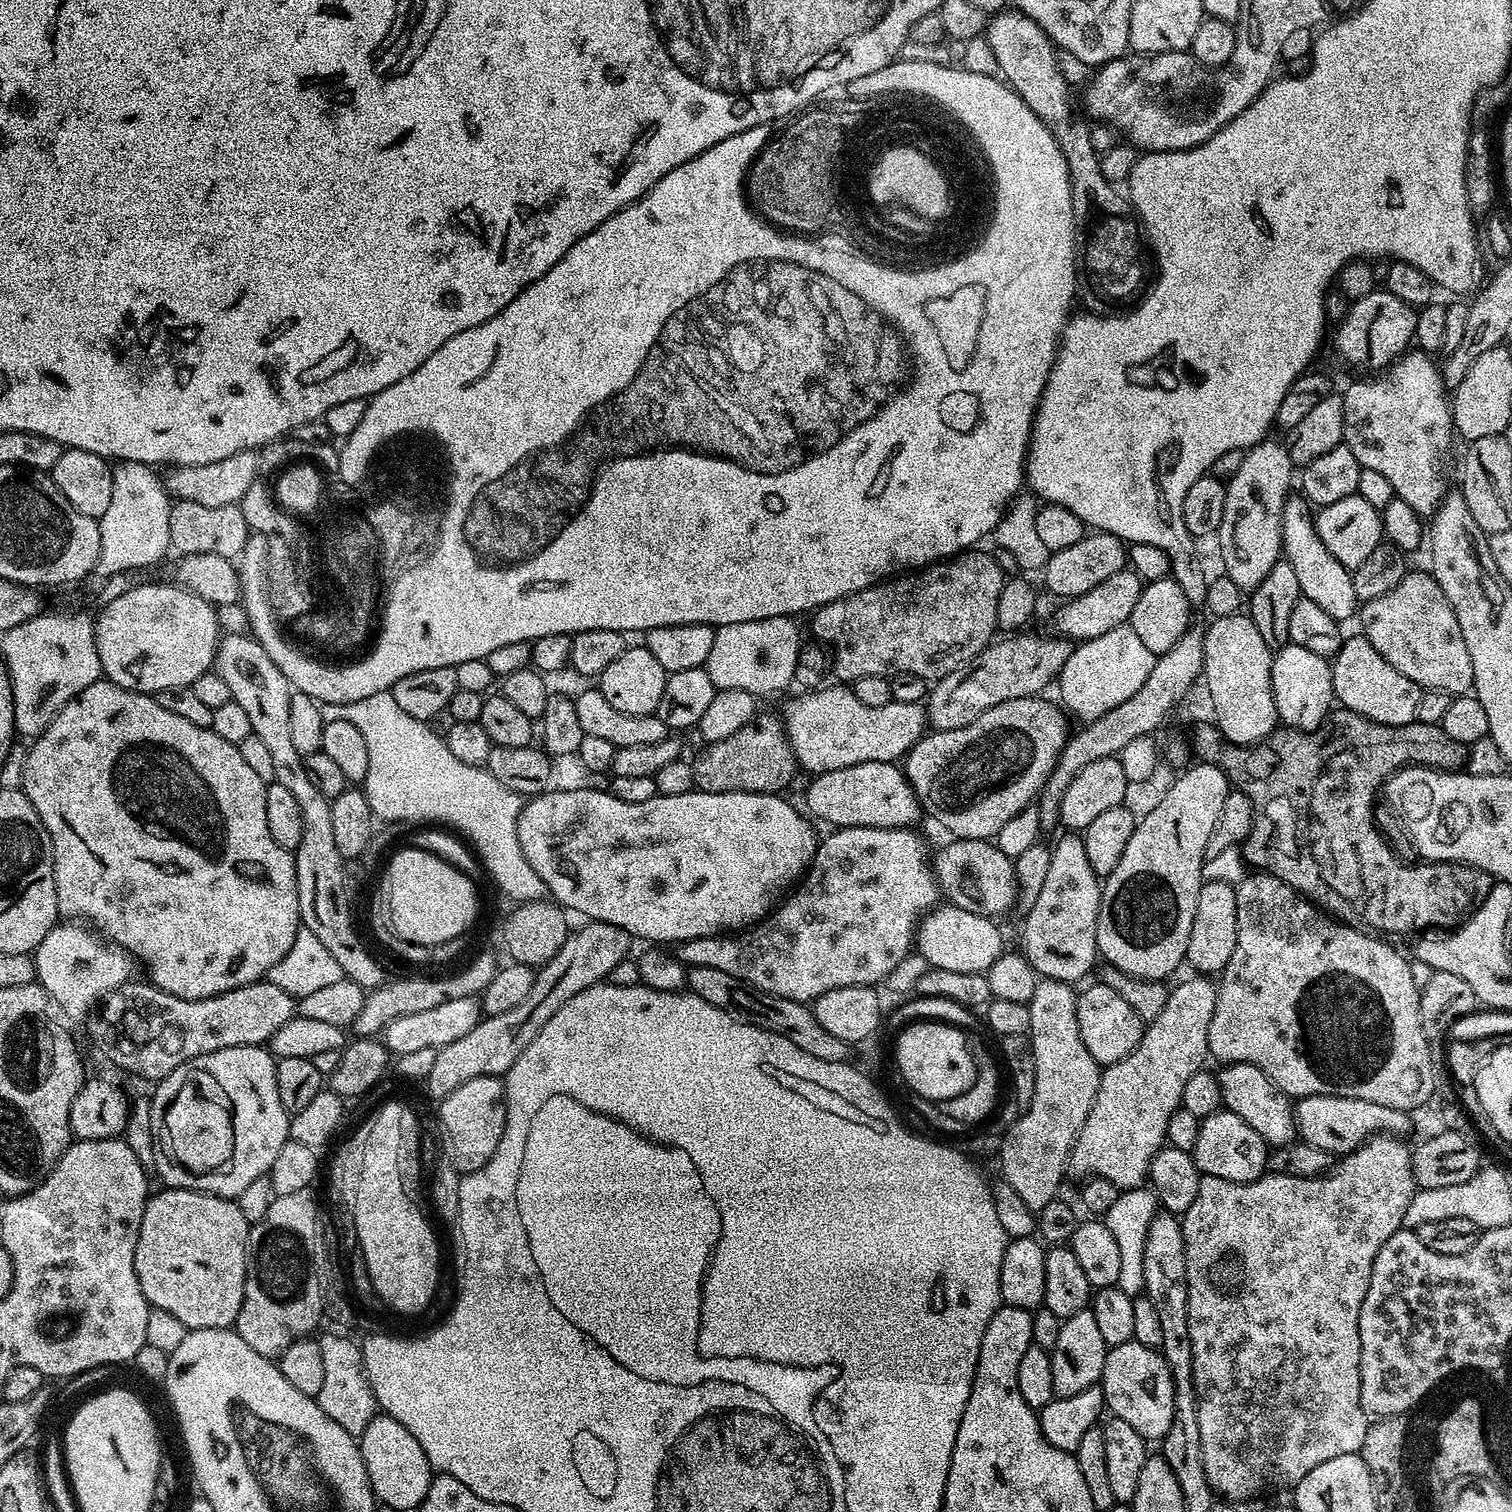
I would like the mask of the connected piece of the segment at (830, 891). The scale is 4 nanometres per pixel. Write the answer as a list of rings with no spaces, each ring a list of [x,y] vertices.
[[[911,827],[836,828],[829,831],[832,833],[825,840],[823,837],[817,843],[812,863],[808,865],[807,872],[795,885],[794,891],[771,915],[761,920],[759,924],[749,927],[747,930],[737,931],[735,934],[703,936],[702,938],[683,941],[679,945],[680,949],[678,948],[680,963],[685,966],[711,966],[713,970],[722,970],[726,974],[730,974],[730,978],[738,978],[742,982],[754,986],[759,992],[778,994],[782,998],[790,998],[801,1002],[815,1002],[822,994],[826,994],[826,990],[838,990],[842,986],[876,986],[879,985],[879,980],[880,983],[887,981],[890,970],[894,970],[894,966],[898,962],[902,962],[902,958],[909,956],[910,949],[914,944],[914,931],[917,929],[922,915],[927,913],[938,900],[936,877],[930,869],[929,863],[927,866],[924,862],[924,844],[912,831]]]

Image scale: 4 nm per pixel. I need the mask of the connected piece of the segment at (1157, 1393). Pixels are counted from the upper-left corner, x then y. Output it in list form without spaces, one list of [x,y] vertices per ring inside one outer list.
[[[1133,1339],[1109,1347],[1099,1386],[1104,1391],[1107,1411],[1112,1411],[1111,1415],[1115,1419],[1127,1422],[1145,1442],[1163,1441],[1165,1434],[1170,1430],[1170,1422],[1174,1422],[1174,1382],[1172,1372],[1157,1349],[1148,1348]]]

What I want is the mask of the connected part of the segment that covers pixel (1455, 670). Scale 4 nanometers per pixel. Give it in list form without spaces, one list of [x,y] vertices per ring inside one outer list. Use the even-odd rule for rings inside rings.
[[[1409,570],[1394,590],[1382,594],[1382,598],[1363,601],[1358,612],[1359,620],[1359,631],[1372,643],[1374,650],[1378,650],[1398,674],[1406,674],[1406,678],[1421,690],[1433,688],[1453,694],[1473,691],[1474,662],[1470,662],[1462,626],[1458,626],[1458,618],[1446,594],[1442,594],[1442,586],[1438,586],[1427,571]]]

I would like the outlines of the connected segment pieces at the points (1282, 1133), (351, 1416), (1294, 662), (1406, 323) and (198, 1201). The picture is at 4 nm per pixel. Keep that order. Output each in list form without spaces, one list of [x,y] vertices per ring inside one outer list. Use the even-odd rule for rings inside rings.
[[[1230,1064],[1219,1069],[1218,1079],[1223,1107],[1238,1114],[1238,1118],[1242,1118],[1242,1122],[1246,1122],[1250,1130],[1257,1132],[1264,1139],[1265,1144],[1281,1146],[1291,1144],[1297,1139],[1293,1101],[1283,1092],[1279,1092],[1274,1082],[1270,1082],[1270,1078],[1266,1078],[1266,1074],[1258,1070],[1258,1066]]]
[[[329,1332],[323,1333],[323,1335],[319,1337],[319,1350],[321,1351],[322,1363],[325,1367],[325,1381],[322,1382],[322,1388],[319,1390],[316,1399],[324,1414],[334,1419],[334,1422],[337,1422],[338,1426],[342,1427],[342,1430],[346,1430],[348,1434],[358,1438],[376,1415],[378,1408],[372,1387],[366,1378],[363,1349],[358,1344],[355,1345],[351,1337],[334,1335]]]
[[[1288,643],[1284,648],[1275,649],[1270,670],[1270,682],[1274,694],[1276,715],[1281,725],[1313,732],[1320,728],[1333,711],[1332,665],[1327,659],[1306,646]]]
[[[1380,288],[1364,295],[1360,300],[1353,301],[1348,308],[1334,336],[1334,346],[1339,356],[1348,363],[1382,370],[1397,361],[1413,343],[1417,328],[1417,309],[1394,297],[1387,289]]]
[[[164,1188],[153,1195],[144,1207],[142,1226],[138,1234],[138,1246],[134,1250],[134,1270],[138,1274],[138,1286],[142,1286],[142,1294],[152,1308],[166,1310],[166,1314],[174,1314],[185,1329],[193,1328],[232,1328],[238,1318],[238,1310],[244,1305],[244,1279],[246,1278],[246,1258],[248,1257],[248,1230],[250,1225],[242,1218],[242,1210],[238,1210],[235,1199],[227,1196],[211,1196],[205,1192],[182,1190],[181,1188]]]

